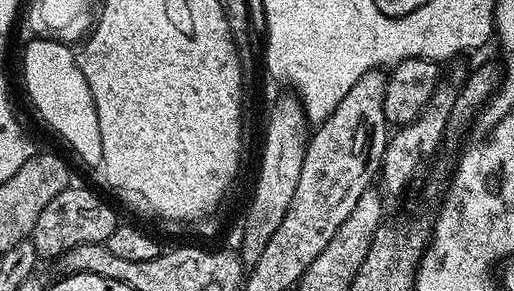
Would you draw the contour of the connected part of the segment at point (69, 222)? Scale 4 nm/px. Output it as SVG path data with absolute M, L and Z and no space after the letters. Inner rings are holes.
M69 184L62 192L58 192L58 196L54 196L54 200L50 200L50 204L46 204L46 208L42 208L32 229L30 241L41 259L56 260L78 244L104 243L117 224L115 212L94 191Z

